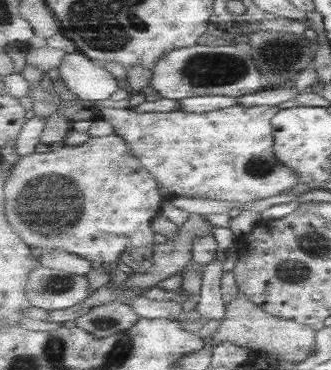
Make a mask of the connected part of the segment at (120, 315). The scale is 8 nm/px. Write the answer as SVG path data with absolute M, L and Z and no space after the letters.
M113 302L93 308L81 318L77 318L77 326L89 330L99 337L109 337L116 333L131 329L140 320L135 308L125 302Z

